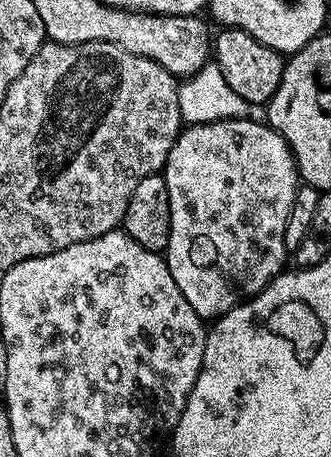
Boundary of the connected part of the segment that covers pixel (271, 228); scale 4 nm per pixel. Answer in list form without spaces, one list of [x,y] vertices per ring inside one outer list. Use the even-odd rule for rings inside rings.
[[[253,118],[239,120],[215,120],[209,124],[190,124],[181,131],[180,137],[170,146],[170,154],[164,163],[162,173],[166,182],[166,191],[170,194],[170,238],[166,249],[166,259],[170,278],[178,282],[178,290],[182,290],[182,298],[194,306],[194,310],[205,322],[215,321],[225,316],[237,304],[257,296],[264,287],[281,272],[285,271],[284,259],[289,259],[290,253],[286,250],[286,218],[290,218],[290,206],[294,206],[294,194],[302,181],[296,171],[296,159],[288,143],[283,140],[279,132],[275,132],[266,122],[260,124]]]

